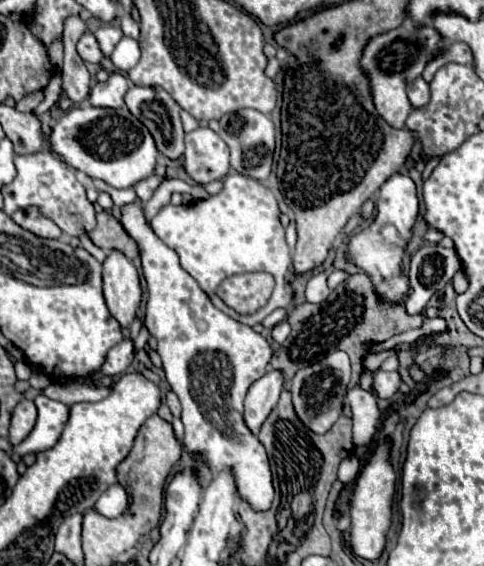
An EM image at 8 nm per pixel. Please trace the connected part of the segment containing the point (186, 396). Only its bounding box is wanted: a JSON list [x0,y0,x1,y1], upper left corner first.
[122,203,274,511]

